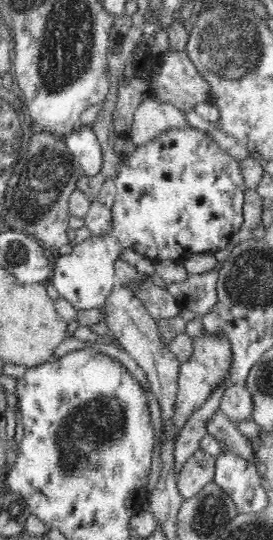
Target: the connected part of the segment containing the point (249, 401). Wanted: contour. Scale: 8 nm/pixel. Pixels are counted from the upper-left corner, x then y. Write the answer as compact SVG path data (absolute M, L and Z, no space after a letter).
M245 382L235 383L231 385L223 397L221 397L219 407L231 421L237 423L238 421L251 420L251 413L253 411L253 398L246 387Z

